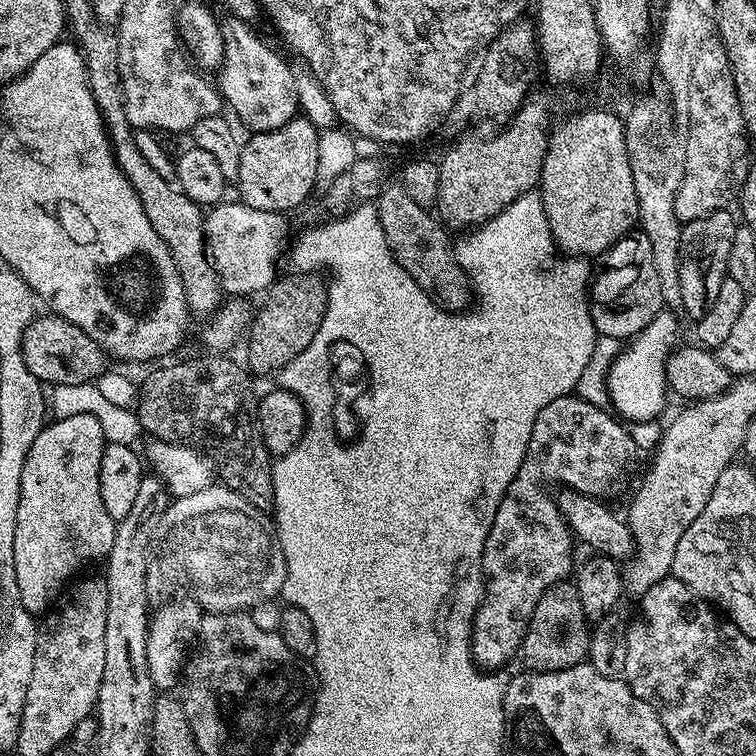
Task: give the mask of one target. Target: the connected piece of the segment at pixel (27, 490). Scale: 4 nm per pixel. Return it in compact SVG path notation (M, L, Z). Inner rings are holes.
M76 412L74 418L53 419L51 422L45 423L44 428L38 434L38 438L34 438L34 446L30 446L30 454L26 454L26 466L22 466L22 486L18 498L18 522L14 526L14 574L18 578L18 594L22 598L22 606L28 612L33 614L47 613L53 607L57 597L65 591L69 581L77 575L75 572L83 564L90 563L91 560L103 561L110 554L110 546L114 546L117 521L110 514L106 514L102 487L105 443L102 426L98 426L98 418L94 418L85 412Z

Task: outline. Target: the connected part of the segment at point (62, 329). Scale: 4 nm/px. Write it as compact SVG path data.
M55 314L47 315L37 315L24 335L22 354L30 374L34 374L34 378L38 378L45 386L78 386L96 381L106 369L106 354L98 346L98 342L94 342L94 338L86 334L86 330L78 330L78 326L74 326L66 318Z

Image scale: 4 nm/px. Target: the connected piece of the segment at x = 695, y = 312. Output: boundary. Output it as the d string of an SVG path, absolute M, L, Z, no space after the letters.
M721 210L711 212L697 220L687 221L681 230L680 244L680 285L682 286L682 298L680 305L682 312L692 316L693 321L700 320L706 310L710 310L710 305L718 299L718 290L722 287L722 282L728 276L728 259L730 258L730 246L734 242L734 234L738 227L738 220L735 215L731 216L731 211Z

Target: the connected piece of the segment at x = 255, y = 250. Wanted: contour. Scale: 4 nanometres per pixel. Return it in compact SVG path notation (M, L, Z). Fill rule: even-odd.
M221 202L204 217L204 238L212 266L216 270L216 279L229 297L248 298L251 292L263 293L272 287L277 279L276 263L280 260L280 251L284 248L284 239L288 236L288 220L283 211L255 208L243 202L228 204Z

